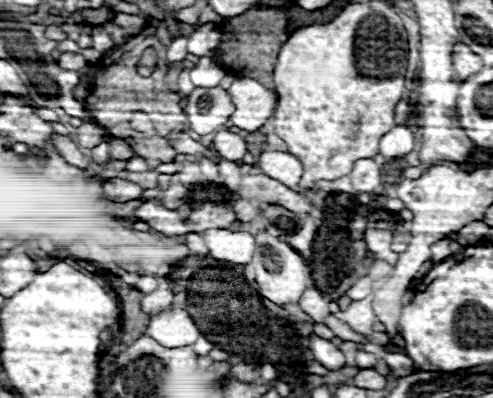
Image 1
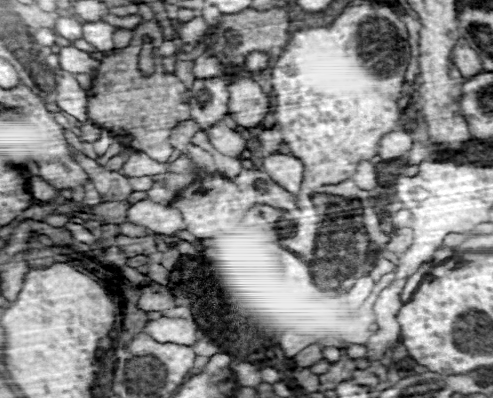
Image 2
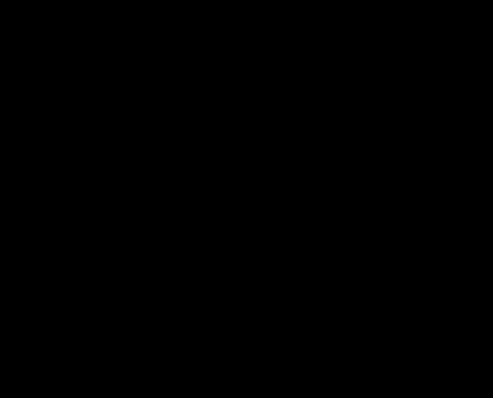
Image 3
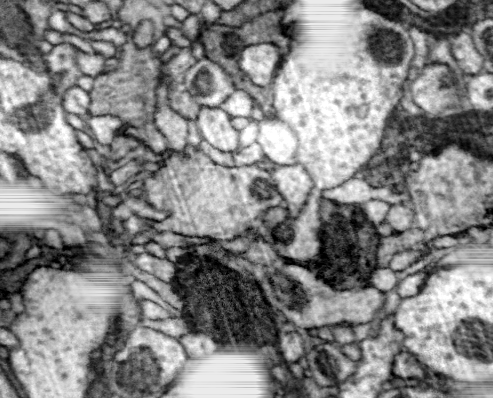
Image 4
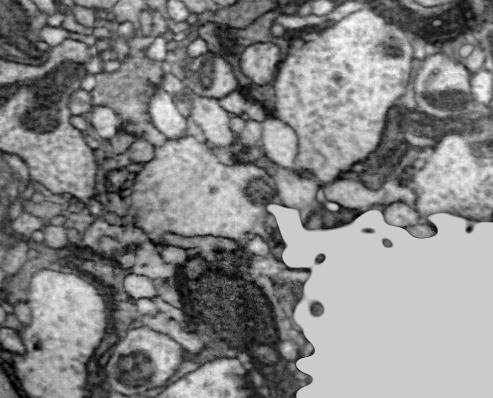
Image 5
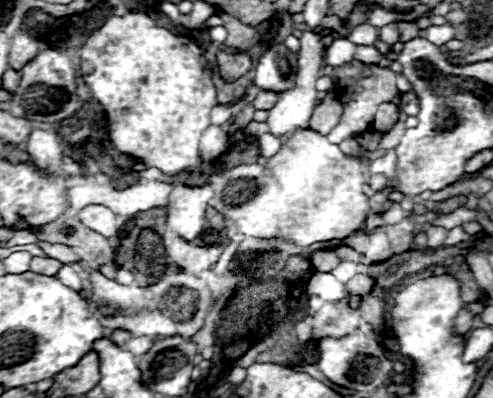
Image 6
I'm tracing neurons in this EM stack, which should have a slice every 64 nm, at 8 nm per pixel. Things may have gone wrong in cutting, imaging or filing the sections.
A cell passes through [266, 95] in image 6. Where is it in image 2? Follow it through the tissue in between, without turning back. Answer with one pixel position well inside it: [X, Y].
[248, 103]

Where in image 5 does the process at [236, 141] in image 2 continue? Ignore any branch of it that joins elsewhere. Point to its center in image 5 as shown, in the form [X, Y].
[206, 113]

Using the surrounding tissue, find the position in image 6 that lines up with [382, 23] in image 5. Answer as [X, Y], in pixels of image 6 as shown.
[110, 23]

